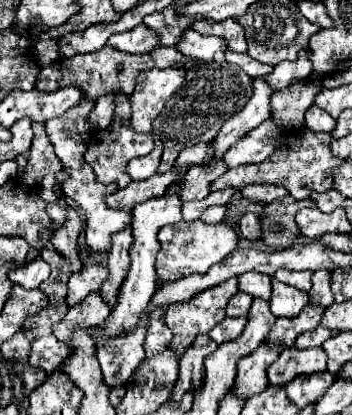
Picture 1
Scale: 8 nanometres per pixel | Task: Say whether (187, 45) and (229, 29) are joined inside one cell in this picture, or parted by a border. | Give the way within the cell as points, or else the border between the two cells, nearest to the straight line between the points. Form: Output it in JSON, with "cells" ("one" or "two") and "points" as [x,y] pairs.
{"cells":"two","points":[[191,27],[193,30],[195,30],[195,32],[198,32],[199,34],[204,34],[207,36],[220,36],[221,38],[223,38],[225,50]]}

